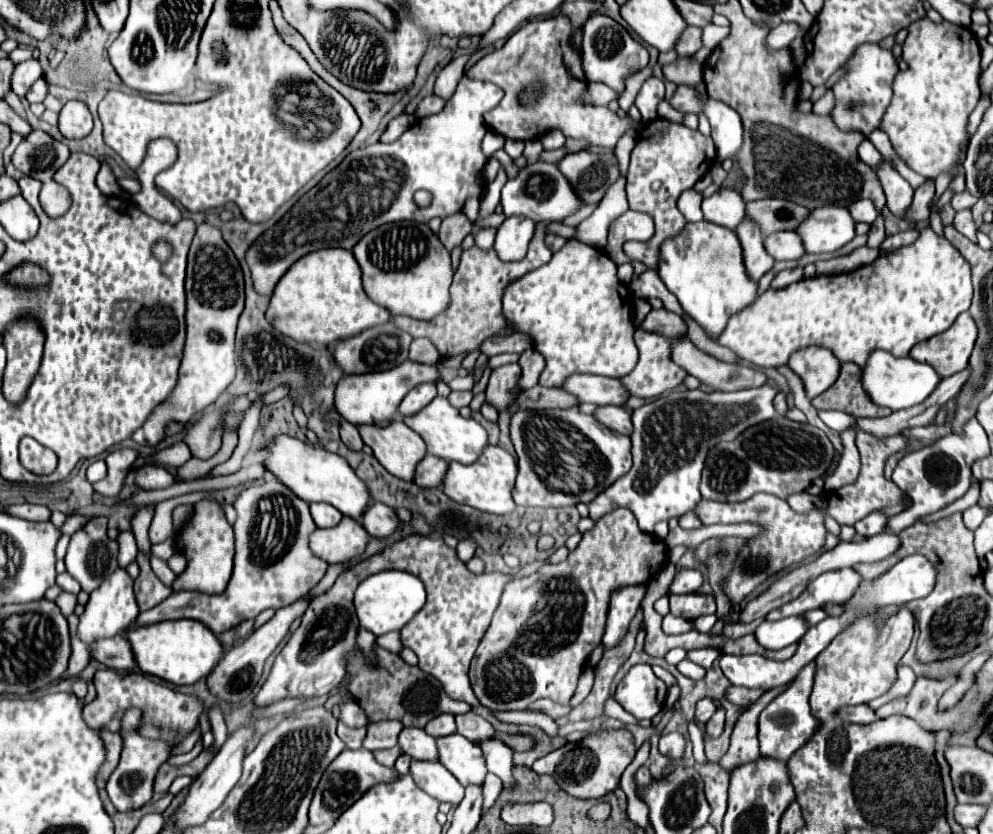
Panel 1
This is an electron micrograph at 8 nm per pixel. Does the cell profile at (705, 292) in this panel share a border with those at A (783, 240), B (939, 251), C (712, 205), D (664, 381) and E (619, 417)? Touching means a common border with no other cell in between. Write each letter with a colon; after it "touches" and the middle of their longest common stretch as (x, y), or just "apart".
A: apart
B: touches (733, 314)
C: touches (719, 224)
D: apart
E: apart

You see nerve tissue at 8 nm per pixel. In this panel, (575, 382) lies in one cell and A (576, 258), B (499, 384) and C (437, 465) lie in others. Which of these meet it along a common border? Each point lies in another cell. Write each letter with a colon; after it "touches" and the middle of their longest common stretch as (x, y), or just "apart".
A: touches (589, 373)
B: apart
C: apart

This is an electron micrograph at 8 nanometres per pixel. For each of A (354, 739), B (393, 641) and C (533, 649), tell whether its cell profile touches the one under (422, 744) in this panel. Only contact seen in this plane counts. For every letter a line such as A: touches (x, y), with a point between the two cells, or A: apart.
A: apart
B: apart
C: apart

